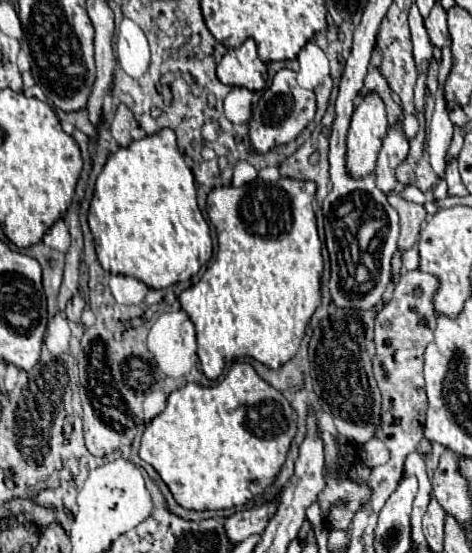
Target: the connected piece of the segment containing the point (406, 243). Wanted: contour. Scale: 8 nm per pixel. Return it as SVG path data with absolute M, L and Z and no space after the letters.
M397 182L394 192L388 196L388 202L392 204L392 208L400 214L400 238L398 238L398 248L396 248L394 256L392 256L392 278L402 270L404 252L416 246L420 224L428 216L422 204L404 200L402 190L404 190L404 185Z

